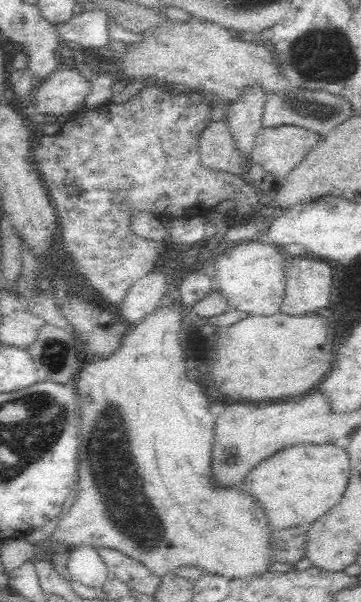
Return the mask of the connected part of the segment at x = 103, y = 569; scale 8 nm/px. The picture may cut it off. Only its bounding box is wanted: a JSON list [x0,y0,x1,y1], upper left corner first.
[62,545,108,586]

